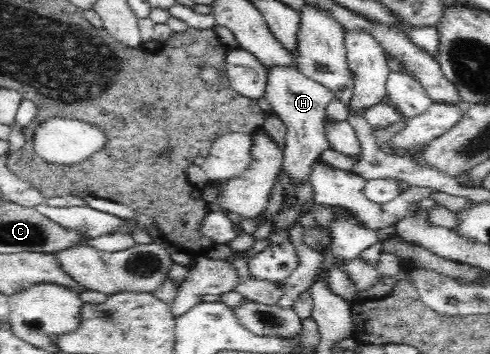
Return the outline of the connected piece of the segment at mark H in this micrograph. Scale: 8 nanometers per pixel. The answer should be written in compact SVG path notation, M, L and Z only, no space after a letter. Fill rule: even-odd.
M274 65L266 69L266 74L268 83L266 83L265 99L272 106L273 113L286 124L287 129L282 169L294 185L302 185L304 181L309 181L313 163L330 148L330 142L325 134L325 121L328 105L335 96L330 88L308 79L294 66Z

